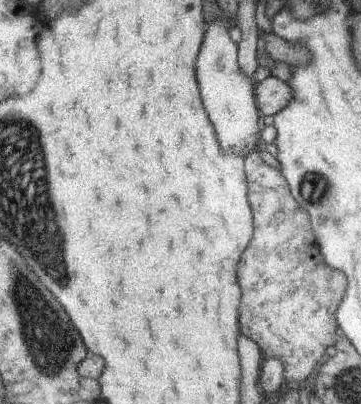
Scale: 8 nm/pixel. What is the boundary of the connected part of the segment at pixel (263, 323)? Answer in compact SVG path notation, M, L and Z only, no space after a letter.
M254 150L248 156L243 156L246 198L252 214L253 229L252 238L244 248L240 262L236 264L236 282L240 288L238 326L240 335L256 344L264 361L268 358L280 361L284 387L296 387L298 384L311 382L325 349L332 346L339 337L334 310L344 292L344 276L324 266L308 226L308 216L292 198L280 171L264 164L260 160L259 151Z

